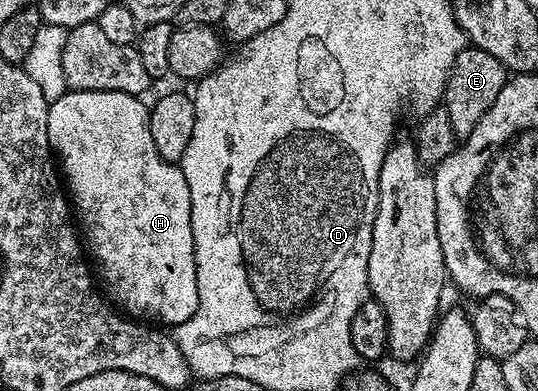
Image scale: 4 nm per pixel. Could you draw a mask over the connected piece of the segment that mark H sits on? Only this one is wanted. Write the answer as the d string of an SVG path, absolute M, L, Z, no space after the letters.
M66 90L49 105L47 137L52 154L59 160L59 171L84 246L90 256L97 258L97 267L109 286L108 294L117 298L116 306L126 307L121 309L145 321L173 319L178 324L187 321L199 305L191 233L191 189L187 189L180 166L159 157L149 128L149 107L141 102L138 96L127 93Z

